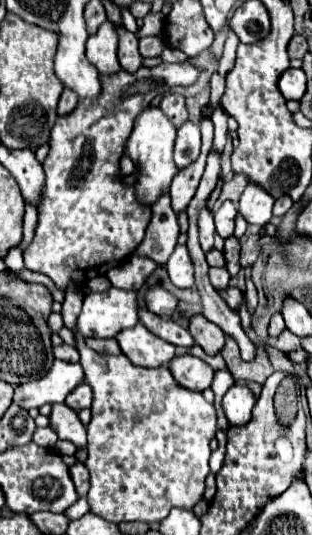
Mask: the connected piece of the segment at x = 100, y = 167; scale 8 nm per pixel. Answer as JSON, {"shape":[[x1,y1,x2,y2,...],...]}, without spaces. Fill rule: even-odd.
{"shape":[[189,59,175,65,157,65,157,67,141,67,135,73,119,71,113,77,103,77,103,99,99,105,77,105,73,113,67,117,59,117,51,129,51,151,43,161,43,169,47,173,47,189,43,191,43,205,39,205,39,225,35,229,33,243,25,249,23,259,25,267,31,271,39,271,49,275,59,289,65,289,73,279,83,285,93,275,105,275,107,269,119,265,123,259,135,251,135,247,143,241,145,229,149,225,151,215,139,209,139,201,135,201,133,187,125,187,119,173,119,159,125,149,125,141,133,131,133,123,137,115,155,99,167,93,171,87,189,87,201,77,203,69,195,67]]}

